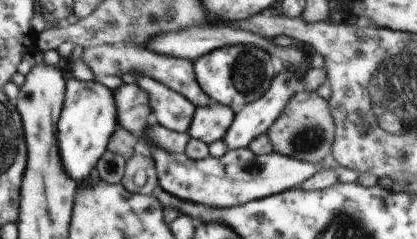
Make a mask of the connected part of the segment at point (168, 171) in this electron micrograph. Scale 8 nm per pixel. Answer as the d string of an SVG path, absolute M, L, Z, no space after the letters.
M146 142L157 170L159 187L168 194L212 208L228 208L260 200L291 188L300 187L323 167L334 165L331 161L302 162L280 153L257 155L250 147L228 149L220 158L208 156L202 160L192 160L184 154L168 154L156 144Z

